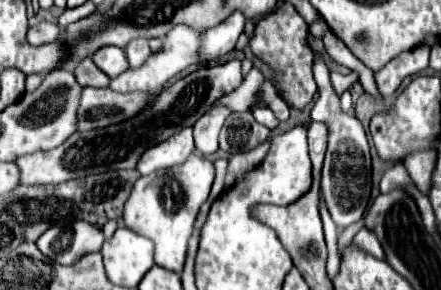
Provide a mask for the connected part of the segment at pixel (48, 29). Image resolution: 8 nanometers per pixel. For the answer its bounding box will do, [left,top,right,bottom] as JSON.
[28,22,60,46]

